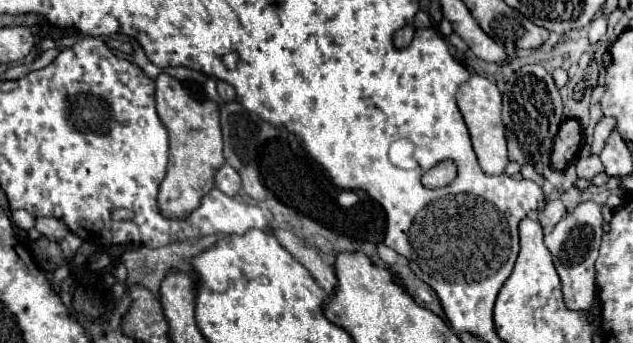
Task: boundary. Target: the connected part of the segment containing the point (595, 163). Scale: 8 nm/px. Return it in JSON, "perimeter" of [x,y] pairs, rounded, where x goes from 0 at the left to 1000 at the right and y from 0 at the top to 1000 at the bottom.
{"perimeter":[[[930,452],[930,458],[918,458],[912,469],[912,516],[921,516],[921,522],[937,522],[940,510],[953,504],[953,481],[949,481],[949,464],[946,452]]]}

